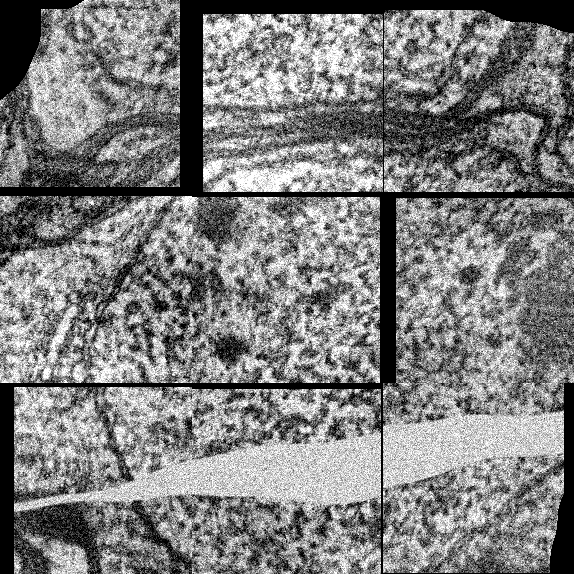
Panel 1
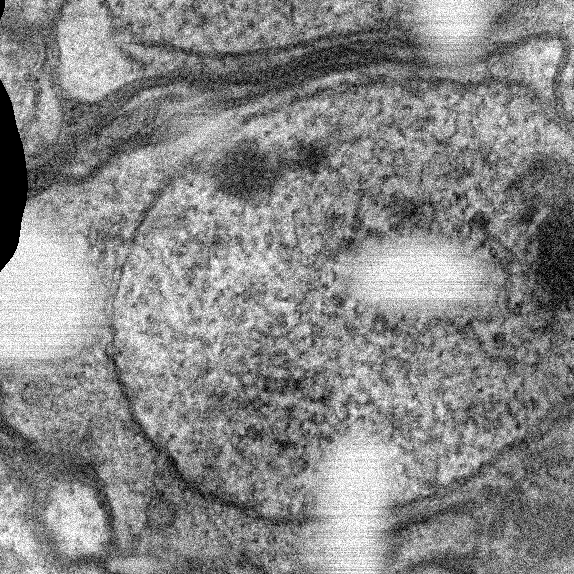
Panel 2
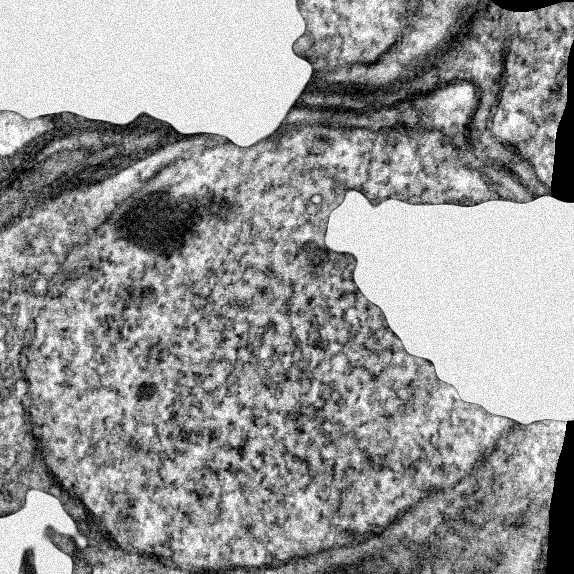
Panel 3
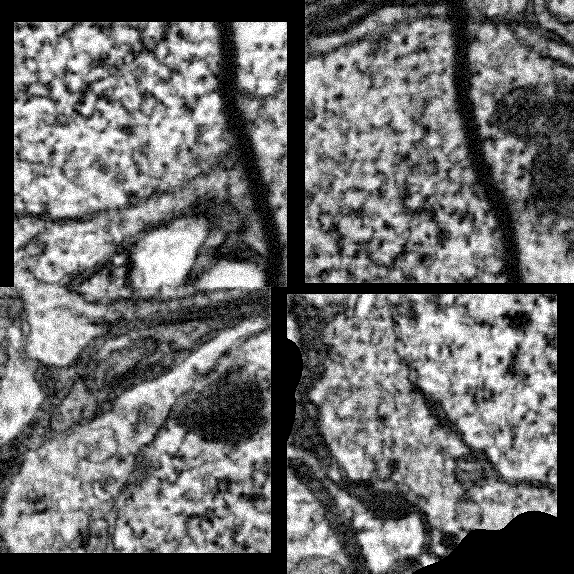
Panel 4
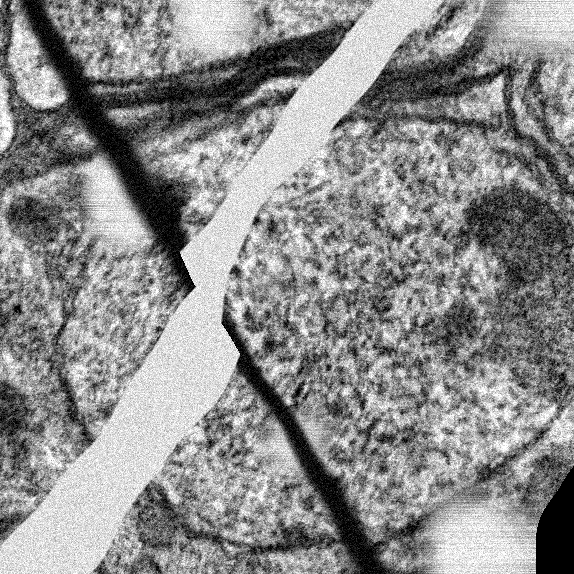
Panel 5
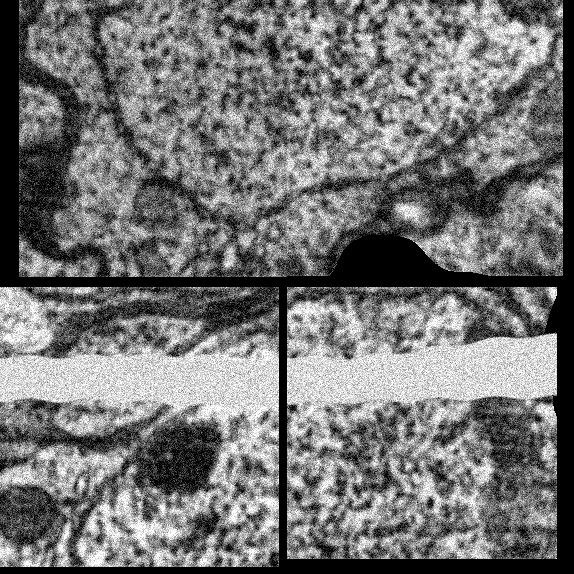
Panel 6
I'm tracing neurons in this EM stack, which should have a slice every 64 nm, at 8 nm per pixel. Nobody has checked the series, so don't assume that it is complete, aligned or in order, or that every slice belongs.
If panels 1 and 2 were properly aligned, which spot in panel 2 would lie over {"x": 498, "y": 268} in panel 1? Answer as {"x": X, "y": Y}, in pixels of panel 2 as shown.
{"x": 508, "y": 216}

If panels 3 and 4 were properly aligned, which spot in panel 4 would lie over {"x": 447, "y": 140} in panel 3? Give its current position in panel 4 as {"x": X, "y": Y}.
{"x": 503, "y": 29}

